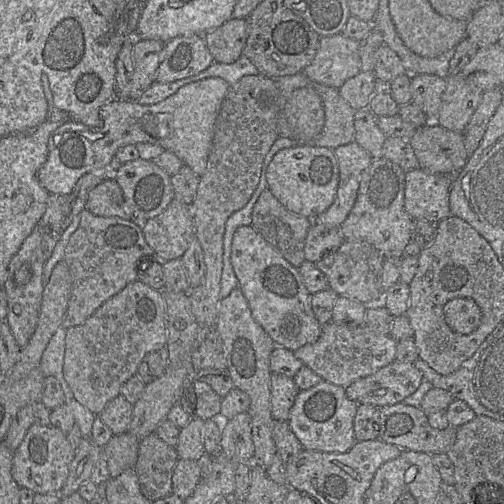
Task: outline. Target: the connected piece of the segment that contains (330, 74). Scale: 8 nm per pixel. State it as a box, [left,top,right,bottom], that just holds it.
[303,33,360,89]

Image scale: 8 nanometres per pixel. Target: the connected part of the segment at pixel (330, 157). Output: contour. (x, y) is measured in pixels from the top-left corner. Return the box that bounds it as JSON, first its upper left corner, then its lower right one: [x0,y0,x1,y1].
[267,144,338,219]

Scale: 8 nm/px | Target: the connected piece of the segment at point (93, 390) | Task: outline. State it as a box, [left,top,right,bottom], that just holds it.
[64,280,166,415]

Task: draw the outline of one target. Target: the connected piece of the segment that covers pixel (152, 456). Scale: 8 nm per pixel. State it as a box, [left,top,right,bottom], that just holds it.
[136,434,178,502]

